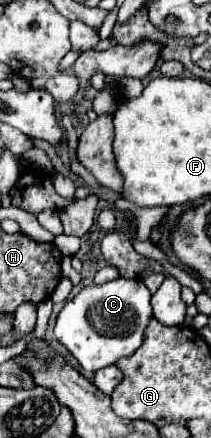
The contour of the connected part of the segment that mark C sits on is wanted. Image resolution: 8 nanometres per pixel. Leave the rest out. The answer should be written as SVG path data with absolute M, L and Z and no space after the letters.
M115 279L103 285L83 287L59 311L53 333L61 345L79 361L85 371L117 363L117 359L131 355L143 339L147 321L151 319L151 293L141 279Z

